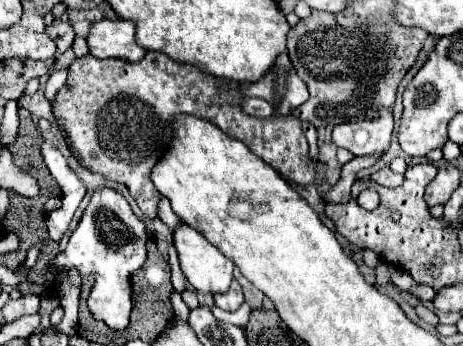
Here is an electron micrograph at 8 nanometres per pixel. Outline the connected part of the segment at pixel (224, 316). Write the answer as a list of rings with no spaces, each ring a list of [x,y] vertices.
[[[241,304],[241,308],[237,308],[235,312],[225,312],[221,308],[213,308],[213,315],[220,322],[233,322],[233,324],[239,324],[239,326],[245,326],[247,324],[247,318],[249,318],[249,304]]]

